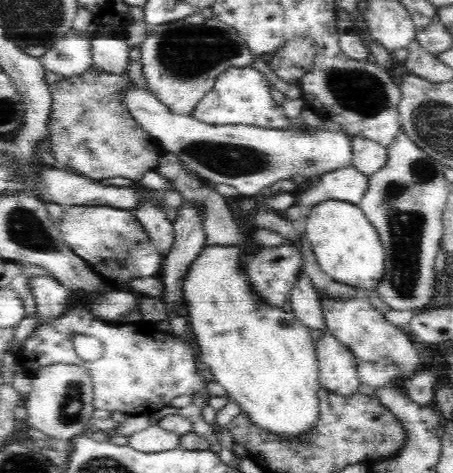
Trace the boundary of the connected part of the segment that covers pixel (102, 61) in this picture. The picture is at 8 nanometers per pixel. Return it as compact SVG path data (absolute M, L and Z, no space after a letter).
M112 34L97 35L91 40L91 54L93 66L104 72L122 73L128 70L129 48L124 39Z

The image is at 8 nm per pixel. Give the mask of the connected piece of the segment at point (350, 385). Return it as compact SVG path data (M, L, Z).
M324 334L320 340L315 341L315 353L319 364L319 385L322 388L344 397L352 397L353 394L359 392L358 387L361 382L359 381L357 366L360 360L354 356L351 350L348 350L335 336Z

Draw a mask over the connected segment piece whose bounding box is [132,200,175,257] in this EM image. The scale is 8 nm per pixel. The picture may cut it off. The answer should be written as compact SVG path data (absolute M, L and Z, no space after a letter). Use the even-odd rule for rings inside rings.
M144 200L132 211L147 232L157 254L166 256L175 243L173 222L168 219L166 208Z

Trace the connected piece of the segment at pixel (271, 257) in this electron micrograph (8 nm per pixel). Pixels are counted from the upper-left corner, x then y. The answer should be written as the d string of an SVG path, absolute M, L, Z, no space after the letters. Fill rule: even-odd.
M282 244L277 247L261 247L254 252L246 255L244 259L248 280L251 281L251 288L258 291L267 304L282 307L284 302L289 299L292 287L300 276L302 270L302 251L296 244Z

